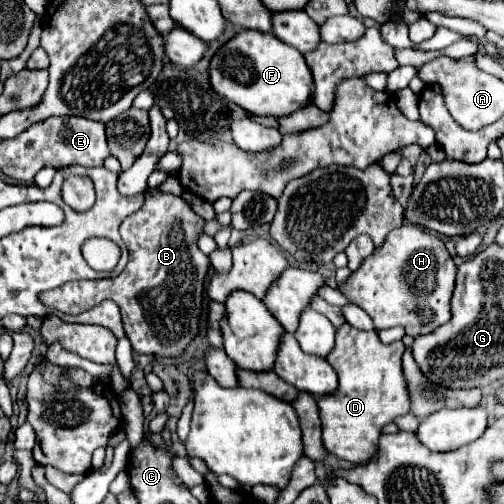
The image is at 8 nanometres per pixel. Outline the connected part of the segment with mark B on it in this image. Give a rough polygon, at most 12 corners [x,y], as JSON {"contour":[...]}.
{"contour":[[155,188],[121,224],[119,276],[41,300],[109,298],[135,352],[179,356],[197,334],[203,218]]}

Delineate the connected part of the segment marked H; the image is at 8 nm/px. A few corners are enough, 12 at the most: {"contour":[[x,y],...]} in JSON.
{"contour":[[389,232],[337,288],[375,330],[451,318],[457,266],[435,232]]}

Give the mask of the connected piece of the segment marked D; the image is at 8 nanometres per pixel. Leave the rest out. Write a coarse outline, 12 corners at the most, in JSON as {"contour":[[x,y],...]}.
{"contour":[[337,328],[339,388],[317,396],[327,452],[353,464],[409,412],[403,342]]}

